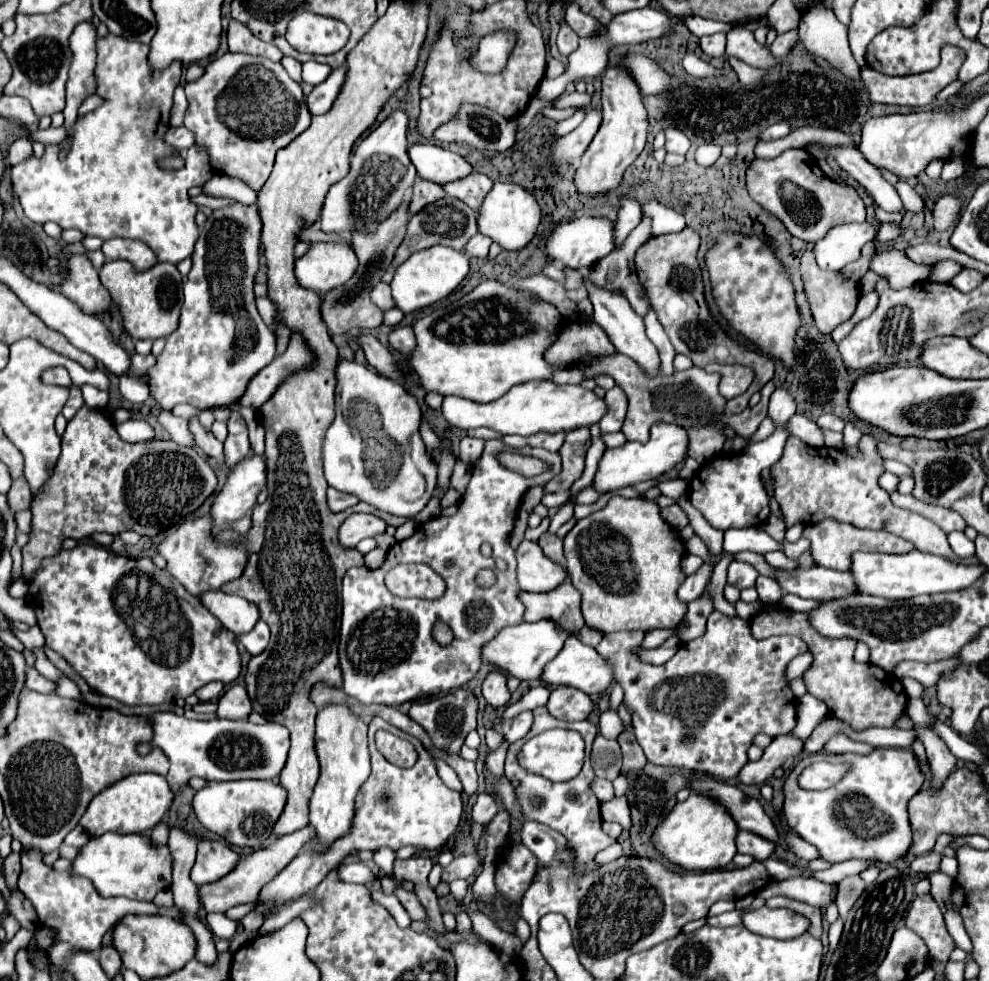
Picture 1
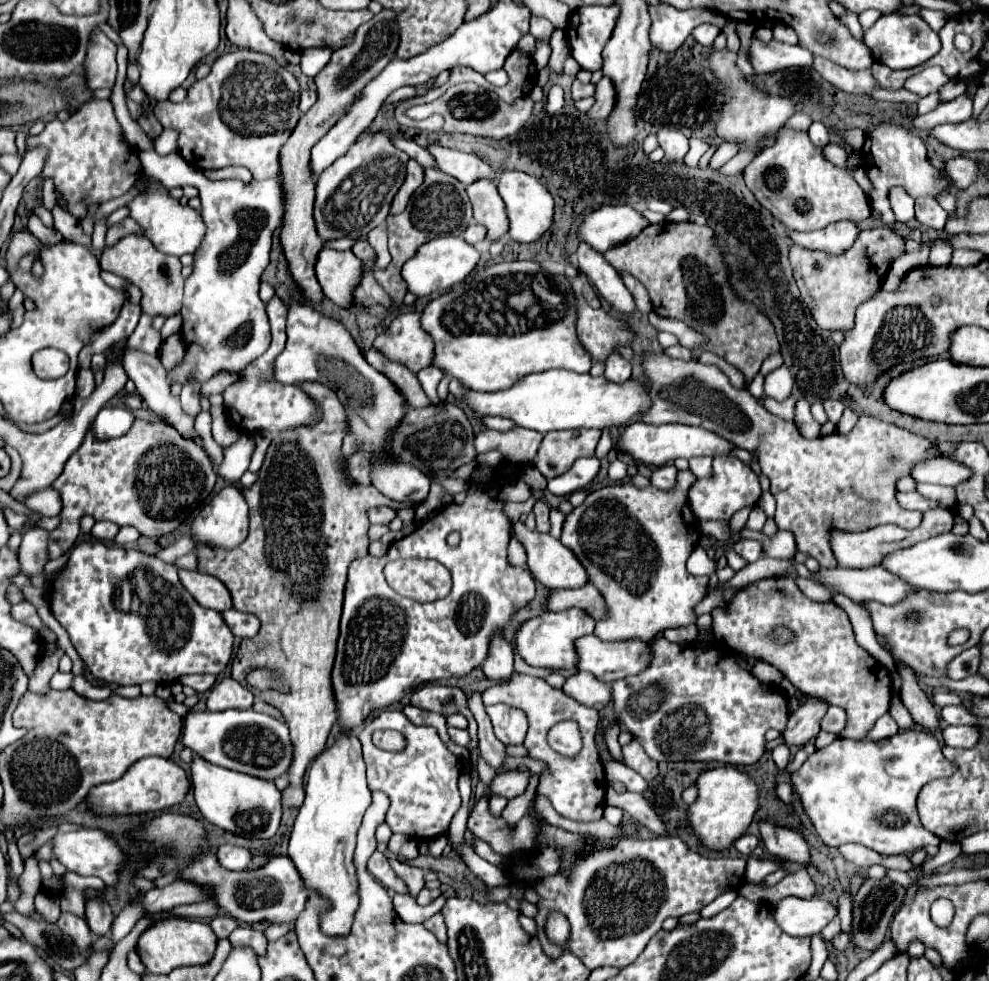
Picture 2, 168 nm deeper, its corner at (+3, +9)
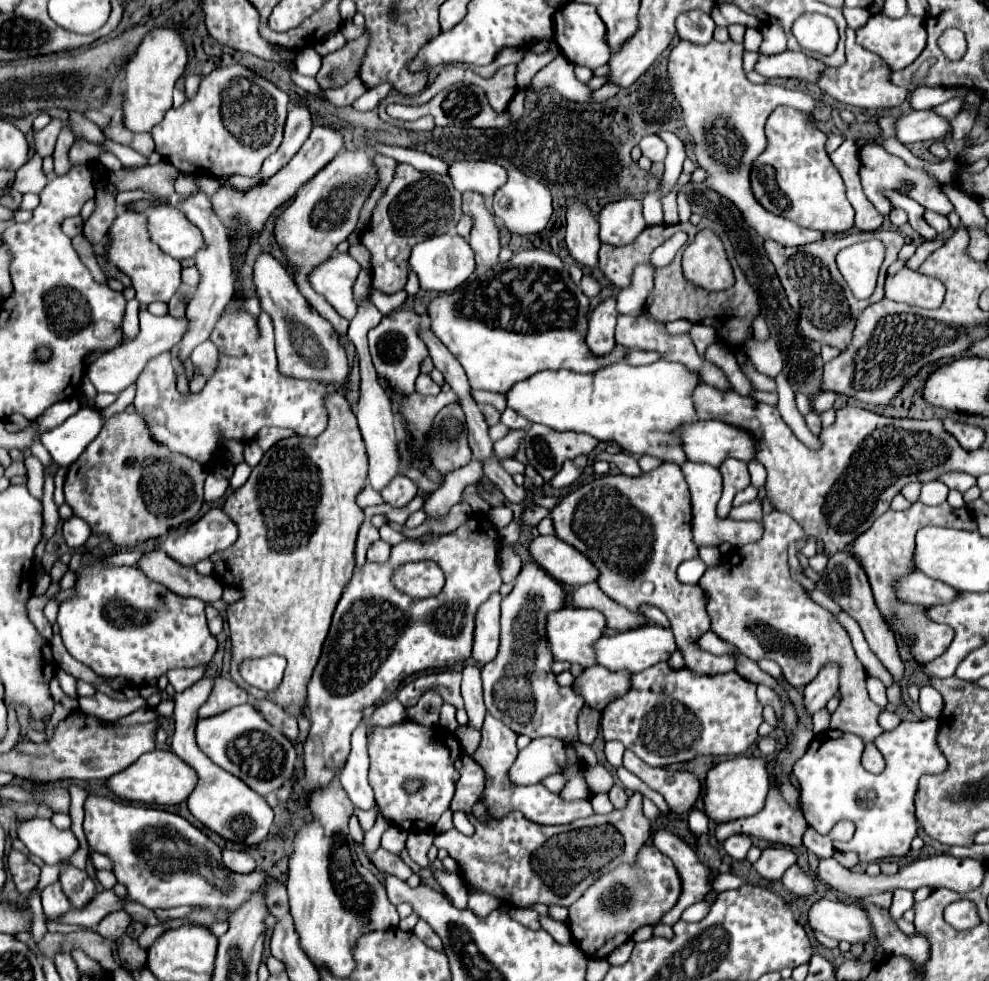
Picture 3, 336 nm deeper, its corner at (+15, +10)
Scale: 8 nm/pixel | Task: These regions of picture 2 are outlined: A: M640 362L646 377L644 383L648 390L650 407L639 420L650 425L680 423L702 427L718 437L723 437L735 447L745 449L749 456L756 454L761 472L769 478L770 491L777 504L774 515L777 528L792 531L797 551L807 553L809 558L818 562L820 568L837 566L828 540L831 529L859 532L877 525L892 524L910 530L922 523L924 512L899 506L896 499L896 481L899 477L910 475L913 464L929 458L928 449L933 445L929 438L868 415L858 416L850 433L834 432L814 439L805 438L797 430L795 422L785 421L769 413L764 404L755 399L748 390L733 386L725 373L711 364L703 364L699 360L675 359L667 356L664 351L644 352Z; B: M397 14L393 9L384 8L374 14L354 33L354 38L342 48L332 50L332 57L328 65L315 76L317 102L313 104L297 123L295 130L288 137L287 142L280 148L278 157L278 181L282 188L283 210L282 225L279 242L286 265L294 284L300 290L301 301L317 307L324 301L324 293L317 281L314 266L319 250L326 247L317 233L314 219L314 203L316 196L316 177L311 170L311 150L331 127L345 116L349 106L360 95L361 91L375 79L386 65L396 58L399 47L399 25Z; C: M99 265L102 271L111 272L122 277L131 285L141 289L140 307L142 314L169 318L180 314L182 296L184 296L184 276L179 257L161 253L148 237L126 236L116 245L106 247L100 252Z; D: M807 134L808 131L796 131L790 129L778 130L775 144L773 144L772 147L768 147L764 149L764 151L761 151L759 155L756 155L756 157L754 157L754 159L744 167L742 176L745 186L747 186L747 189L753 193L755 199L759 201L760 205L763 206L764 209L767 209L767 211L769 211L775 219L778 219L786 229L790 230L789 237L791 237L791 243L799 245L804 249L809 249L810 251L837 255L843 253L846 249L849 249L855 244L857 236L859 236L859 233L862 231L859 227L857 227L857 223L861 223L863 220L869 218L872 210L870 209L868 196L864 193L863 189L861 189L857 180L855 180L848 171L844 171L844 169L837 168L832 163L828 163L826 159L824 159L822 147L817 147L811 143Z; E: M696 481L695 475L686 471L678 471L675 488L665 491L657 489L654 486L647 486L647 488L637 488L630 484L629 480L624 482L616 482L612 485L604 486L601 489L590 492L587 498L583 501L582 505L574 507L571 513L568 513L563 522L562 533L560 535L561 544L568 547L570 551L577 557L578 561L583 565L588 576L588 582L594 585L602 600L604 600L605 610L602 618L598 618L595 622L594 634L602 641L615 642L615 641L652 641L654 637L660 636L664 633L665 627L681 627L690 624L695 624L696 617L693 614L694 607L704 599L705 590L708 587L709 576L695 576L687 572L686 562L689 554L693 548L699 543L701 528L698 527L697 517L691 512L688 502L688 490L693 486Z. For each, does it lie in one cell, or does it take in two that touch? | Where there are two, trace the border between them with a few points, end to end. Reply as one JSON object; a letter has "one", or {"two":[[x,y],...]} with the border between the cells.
{"A":"one","B":"one","C":"one","D":{"two":[[856,223],[852,220],[844,219],[830,222],[817,229],[790,231]]},"E":"one"}

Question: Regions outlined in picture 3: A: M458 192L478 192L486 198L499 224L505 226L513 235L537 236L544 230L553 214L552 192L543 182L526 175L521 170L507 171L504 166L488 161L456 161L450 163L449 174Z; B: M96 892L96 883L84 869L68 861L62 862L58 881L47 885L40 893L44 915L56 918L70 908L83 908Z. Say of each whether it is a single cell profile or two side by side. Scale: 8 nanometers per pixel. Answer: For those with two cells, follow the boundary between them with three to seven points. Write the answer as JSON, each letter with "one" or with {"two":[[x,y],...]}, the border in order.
{"A":{"two":[[508,171],[505,183],[494,192],[490,202]]},"B":{"two":[[58,880],[62,891],[72,907]]}}

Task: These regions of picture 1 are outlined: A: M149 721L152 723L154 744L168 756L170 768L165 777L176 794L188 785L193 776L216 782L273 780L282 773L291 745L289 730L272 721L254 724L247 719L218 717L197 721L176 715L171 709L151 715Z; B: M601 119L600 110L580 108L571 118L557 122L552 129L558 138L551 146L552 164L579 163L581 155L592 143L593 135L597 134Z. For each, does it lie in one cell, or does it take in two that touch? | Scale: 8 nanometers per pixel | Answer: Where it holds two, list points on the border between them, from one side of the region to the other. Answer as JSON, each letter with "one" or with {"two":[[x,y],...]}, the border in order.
{"A":"one","B":{"two":[[586,109],[585,116],[580,123],[568,133],[558,138]]}}

